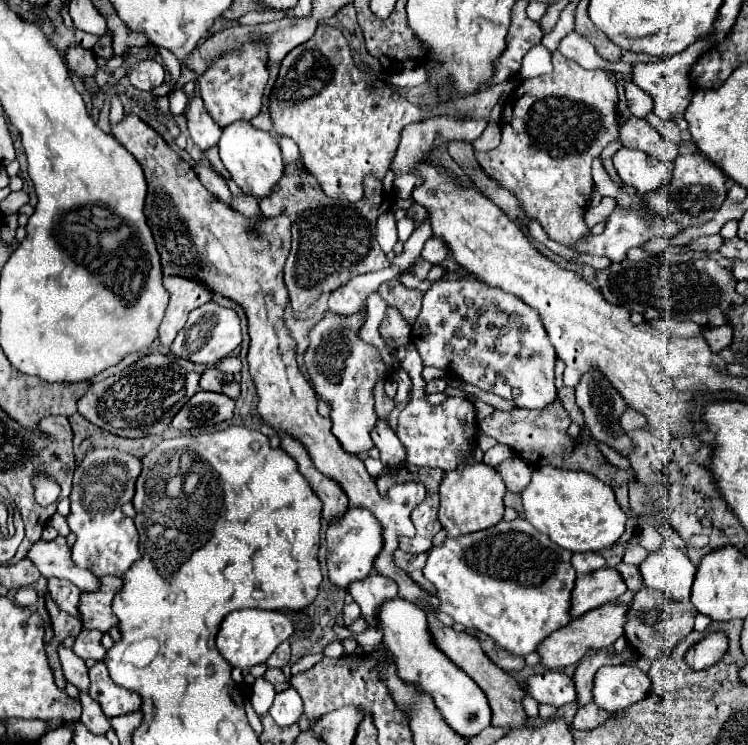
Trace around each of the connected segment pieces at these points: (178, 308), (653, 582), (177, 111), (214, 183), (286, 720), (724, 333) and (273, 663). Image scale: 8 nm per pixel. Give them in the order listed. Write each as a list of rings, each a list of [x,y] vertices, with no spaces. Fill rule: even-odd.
[[[164,277],[162,285],[170,293],[170,305],[160,325],[160,345],[166,349],[176,339],[178,331],[184,327],[188,313],[208,303],[212,293],[204,285],[188,281],[184,277]]]
[[[670,543],[660,545],[658,551],[650,551],[638,569],[646,587],[670,593],[674,599],[680,599],[680,595],[690,595],[696,575],[696,567],[690,559]]]
[[[178,87],[178,89],[174,91],[174,95],[170,97],[170,111],[172,111],[172,115],[174,115],[174,117],[182,115],[184,109],[186,109],[186,103],[188,103],[188,97],[186,97],[184,89]]]
[[[198,165],[194,171],[196,171],[196,175],[200,177],[200,181],[202,181],[222,203],[228,203],[228,201],[232,199],[232,193],[230,193],[226,181],[224,181],[212,167]]]
[[[290,687],[284,693],[276,695],[274,705],[270,707],[270,715],[280,727],[290,727],[292,723],[296,723],[302,715],[302,699],[296,689]]]
[[[722,325],[722,327],[714,327],[714,329],[702,329],[702,337],[708,341],[710,349],[714,353],[718,353],[720,349],[726,349],[732,343],[732,327]]]
[[[284,641],[284,643],[280,643],[280,645],[276,647],[276,651],[268,657],[266,665],[268,665],[268,667],[284,667],[284,665],[288,665],[288,661],[290,661],[290,643]]]

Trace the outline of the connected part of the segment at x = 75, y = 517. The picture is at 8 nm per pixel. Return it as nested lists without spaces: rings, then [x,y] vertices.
[[[92,449],[74,471],[72,509],[68,525],[76,533],[72,561],[76,567],[92,571],[96,577],[122,577],[142,555],[138,551],[138,531],[120,507],[134,497],[134,483],[140,475],[140,461],[118,449]]]

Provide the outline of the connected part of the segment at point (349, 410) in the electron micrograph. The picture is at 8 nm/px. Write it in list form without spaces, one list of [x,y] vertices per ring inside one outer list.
[[[328,311],[324,319],[310,329],[310,345],[304,353],[304,365],[308,369],[312,385],[318,397],[330,405],[332,433],[342,443],[344,451],[354,455],[370,451],[374,447],[370,431],[374,429],[378,417],[374,411],[372,387],[380,379],[388,377],[388,367],[382,361],[380,353],[360,339],[360,329],[364,327],[364,323],[366,315],[362,313],[340,317],[338,313]]]

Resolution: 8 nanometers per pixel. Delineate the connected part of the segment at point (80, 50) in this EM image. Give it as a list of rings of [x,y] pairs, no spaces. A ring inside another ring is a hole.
[[[70,45],[64,51],[64,59],[66,59],[66,65],[76,73],[76,77],[80,81],[84,81],[86,77],[94,77],[96,75],[94,51],[92,49],[84,49],[84,47]]]

